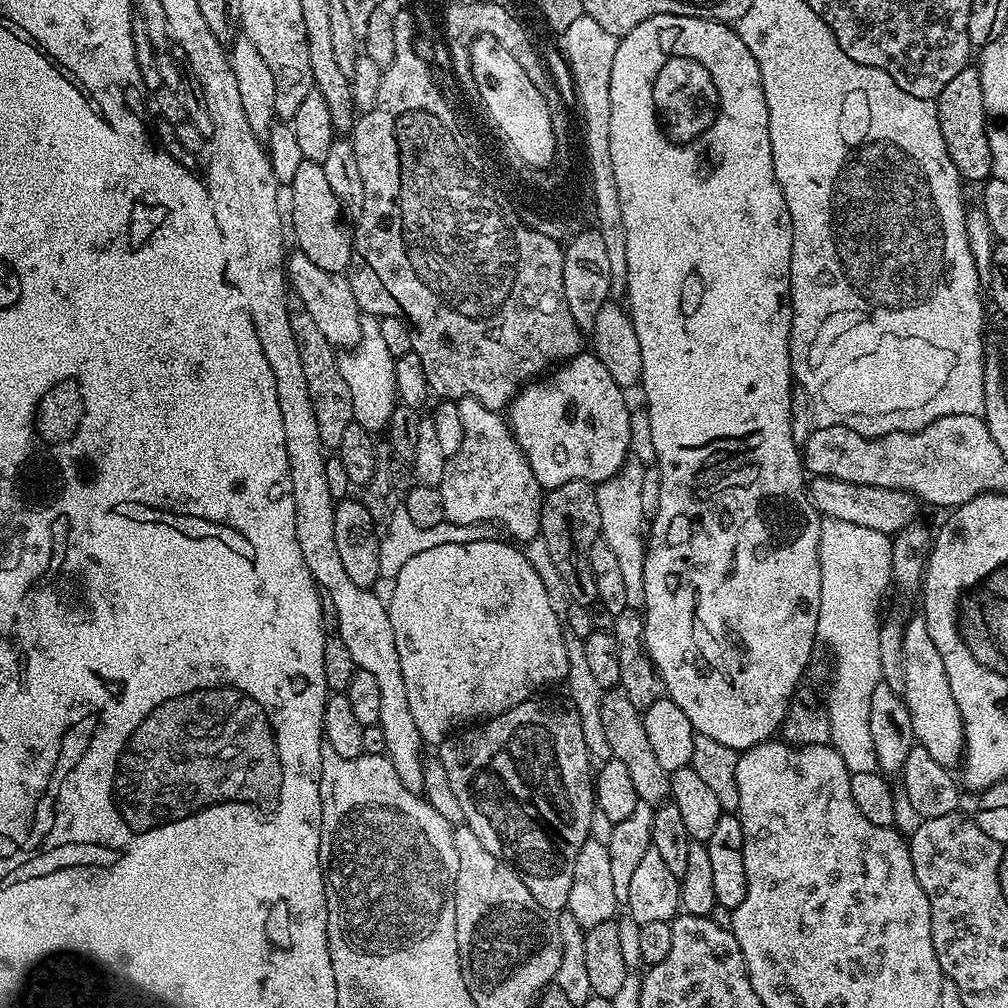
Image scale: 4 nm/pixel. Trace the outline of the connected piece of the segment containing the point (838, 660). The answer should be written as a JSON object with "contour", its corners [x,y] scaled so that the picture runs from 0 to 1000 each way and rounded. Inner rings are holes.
{"contour":[[[814,520],[813,531],[817,534],[817,603],[812,601],[810,630],[813,638],[825,646],[825,655],[829,658],[819,693],[823,737],[835,756],[839,756],[842,767],[867,766],[870,761],[867,736],[863,732],[863,688],[867,688],[867,681],[875,677],[871,657],[871,629],[875,615],[869,612],[869,602],[885,579],[885,537],[879,529],[869,529],[854,522],[819,524]]]}

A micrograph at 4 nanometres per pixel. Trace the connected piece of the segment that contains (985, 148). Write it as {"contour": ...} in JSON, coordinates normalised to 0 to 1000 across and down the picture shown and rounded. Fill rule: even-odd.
{"contour":[[[968,65],[955,67],[929,96],[931,125],[935,129],[935,141],[938,143],[942,161],[951,169],[957,180],[976,181],[984,175],[984,154],[980,140],[980,114],[974,101],[974,77]]]}

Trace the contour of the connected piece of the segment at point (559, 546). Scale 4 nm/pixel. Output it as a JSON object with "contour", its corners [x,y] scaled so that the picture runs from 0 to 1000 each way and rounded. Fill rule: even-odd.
{"contour":[[[579,476],[562,478],[558,482],[547,485],[536,497],[536,531],[546,546],[547,557],[556,567],[567,566],[565,591],[572,599],[586,601],[592,598],[589,569],[585,565],[583,547],[589,538],[596,535],[595,523],[597,510],[589,506],[591,485]],[[589,506],[589,507],[588,507]],[[564,563],[564,565],[563,565]]]}

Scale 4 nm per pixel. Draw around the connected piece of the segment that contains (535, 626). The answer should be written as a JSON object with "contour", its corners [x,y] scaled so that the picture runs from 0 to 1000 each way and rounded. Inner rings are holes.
{"contour":[[[496,534],[472,538],[446,538],[444,541],[430,542],[419,550],[411,550],[398,565],[395,566],[388,580],[389,592],[384,592],[385,612],[391,625],[391,641],[395,641],[395,657],[399,657],[399,674],[403,676],[403,692],[407,695],[407,708],[411,712],[411,720],[415,720],[415,728],[422,739],[436,740],[453,724],[467,719],[469,716],[479,716],[489,710],[498,708],[519,694],[529,693],[535,683],[543,679],[554,680],[563,669],[562,627],[558,615],[551,611],[546,601],[546,592],[538,579],[538,574],[531,568],[530,563],[524,557],[523,551],[511,544],[513,541],[499,540]]]}

